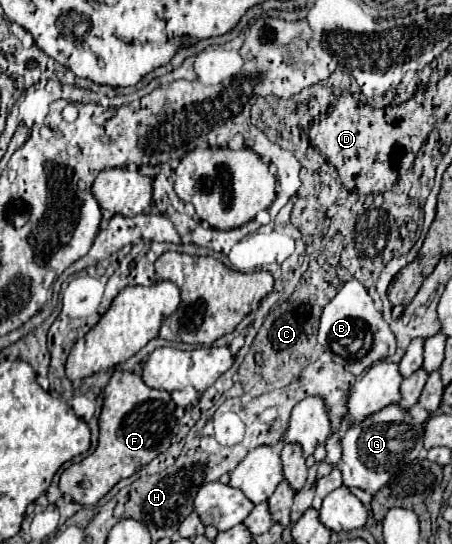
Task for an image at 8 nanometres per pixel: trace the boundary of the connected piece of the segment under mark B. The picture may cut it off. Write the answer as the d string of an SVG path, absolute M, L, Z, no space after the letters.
M348 281L336 297L324 307L318 329L318 343L330 351L332 361L346 367L350 373L360 375L374 363L394 355L396 337L384 321L382 313L374 307L372 297L360 281Z

